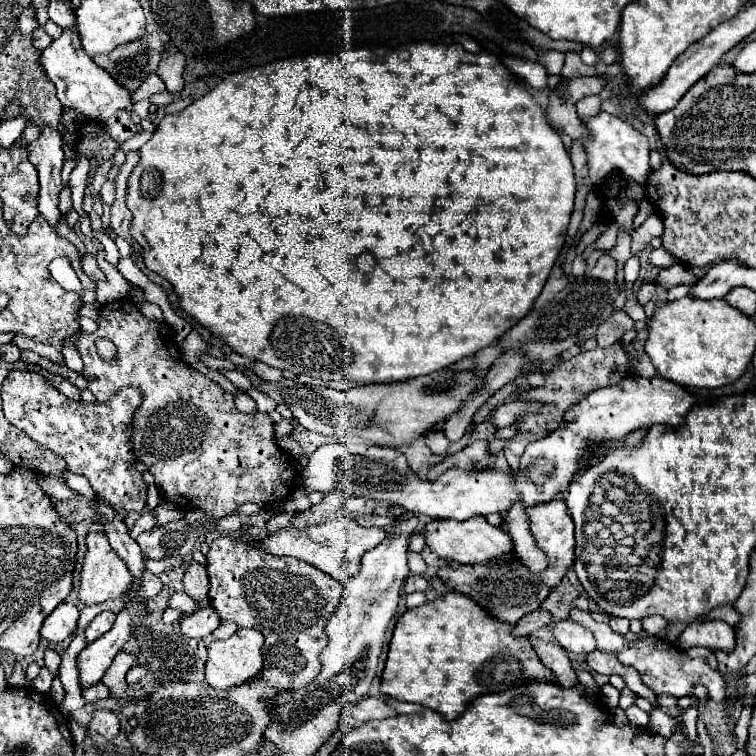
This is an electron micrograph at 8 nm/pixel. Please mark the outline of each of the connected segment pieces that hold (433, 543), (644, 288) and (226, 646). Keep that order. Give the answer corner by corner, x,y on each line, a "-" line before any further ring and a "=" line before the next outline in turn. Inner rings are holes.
472,516
470,520
464,522
454,522
454,520
434,520
428,524
426,532
426,544
434,554
448,562
458,562
458,564
488,564
498,556
514,556
514,542
512,538
502,530
486,522
484,516
=
644,282
638,290
638,302
644,306
654,298
654,294
656,294
656,286
652,282
=
240,628
228,640
214,640
208,646
206,660
206,682
216,690
230,690
234,686
256,680
262,672
262,644
264,636
254,628

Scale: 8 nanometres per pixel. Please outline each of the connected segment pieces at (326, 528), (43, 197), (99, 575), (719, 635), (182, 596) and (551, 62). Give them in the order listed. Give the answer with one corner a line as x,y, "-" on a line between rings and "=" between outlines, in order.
324,522
304,530
282,528
262,540
262,546
276,556
294,556
304,560
328,576
342,580
342,574
356,574
362,566
362,554
376,548
387,534
380,528
362,528
358,522
=
42,128
40,138
28,146
28,152
28,158
36,166
40,180
38,210
46,218
46,222
56,230
62,218
62,212
58,210
58,198
62,192
60,170
64,164
60,132
54,128
=
92,532
86,536
86,556
84,556
84,566
80,572
80,590
78,590
78,598
84,606
96,606
96,604
104,604
106,600
114,600
118,596
122,596
132,580
130,580
130,572
126,568
126,564
118,558
118,554
110,548
106,534
100,532
=
706,620
698,624
688,624
674,644
680,646
682,650
688,650
692,646
706,646
714,652
716,650
732,652
736,648
736,634
734,634
734,626
726,622
=
177,592
170,598
169,607
179,609
182,612
182,618
184,618
184,616
190,616
190,614
193,613
196,604
193,599
184,592
=
546,51
544,53
545,66
550,75
559,76
564,64
565,56
557,51

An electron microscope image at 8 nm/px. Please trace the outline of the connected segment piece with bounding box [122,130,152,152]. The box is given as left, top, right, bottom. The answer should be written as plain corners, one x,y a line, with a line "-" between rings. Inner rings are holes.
142,130
142,132
134,134
128,142
124,142
124,144
122,144
122,150
124,150
124,152
130,152
130,150
140,150
140,148
142,148
142,146
150,140
150,138
152,138
152,134

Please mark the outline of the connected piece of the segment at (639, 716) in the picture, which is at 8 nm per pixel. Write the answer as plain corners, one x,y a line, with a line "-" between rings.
630,706
630,708
626,710
626,716
628,716
630,724
634,724
634,726
646,726
646,724
648,724
648,714
642,712
642,710
636,708
636,706

